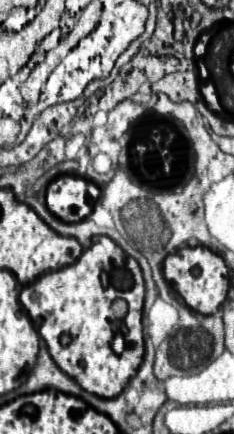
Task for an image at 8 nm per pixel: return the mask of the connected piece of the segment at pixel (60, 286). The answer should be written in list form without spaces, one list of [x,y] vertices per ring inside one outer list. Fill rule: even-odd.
[[[94,236],[90,248],[84,250],[74,264],[42,274],[34,284],[28,284],[20,292],[20,304],[26,308],[40,338],[46,342],[56,366],[74,378],[80,388],[100,398],[116,398],[142,362],[142,302],[144,280],[138,262],[108,236]],[[102,272],[106,272],[106,286],[102,282]],[[116,300],[128,304],[124,328],[120,328],[120,314],[114,312]],[[118,332],[122,332],[126,340],[122,356],[116,356],[110,350],[110,340]]]

